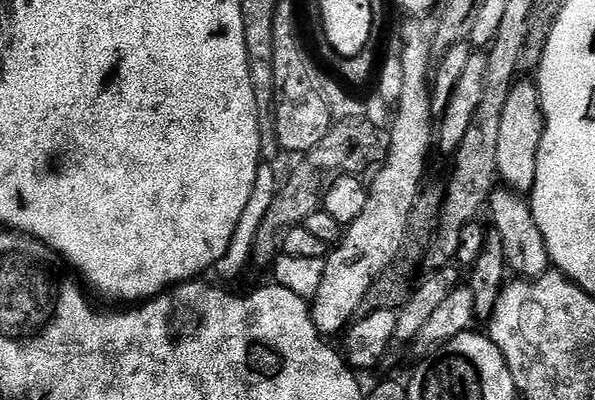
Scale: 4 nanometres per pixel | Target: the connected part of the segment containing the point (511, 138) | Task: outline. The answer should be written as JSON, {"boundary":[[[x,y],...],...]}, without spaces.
{"boundary":[[[535,82],[512,84],[512,91],[506,97],[506,105],[502,109],[502,129],[498,129],[498,176],[509,188],[517,193],[531,192],[538,173],[538,149],[544,136],[544,111],[540,107],[540,88]]]}

